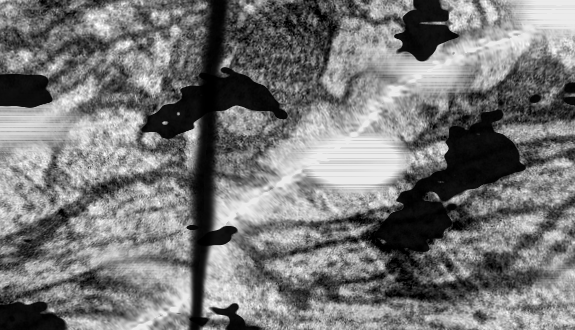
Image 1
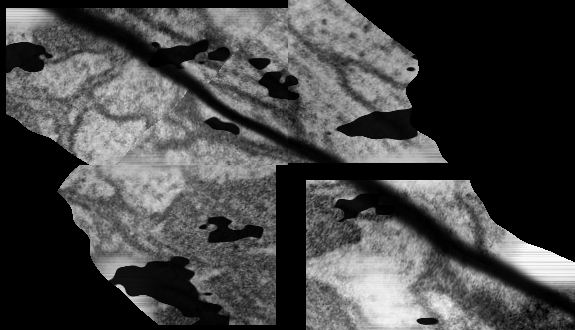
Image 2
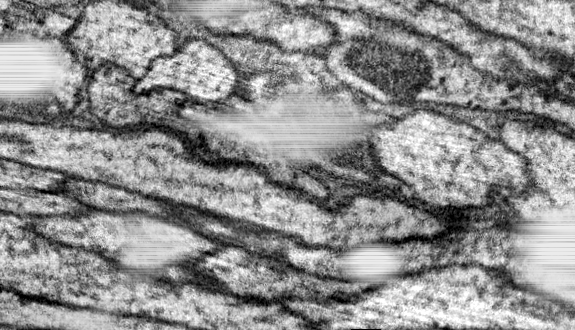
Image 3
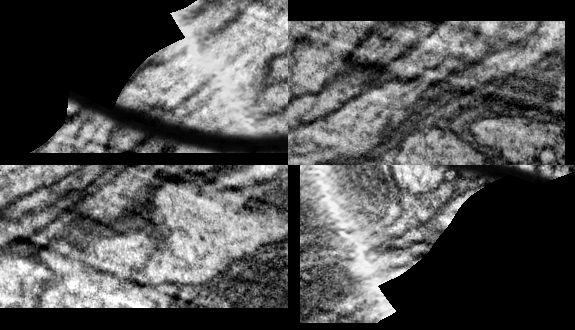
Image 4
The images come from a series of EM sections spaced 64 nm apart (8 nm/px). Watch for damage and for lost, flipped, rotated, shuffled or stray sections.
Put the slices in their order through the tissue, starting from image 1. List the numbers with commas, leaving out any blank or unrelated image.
1, 2, 4, 3

